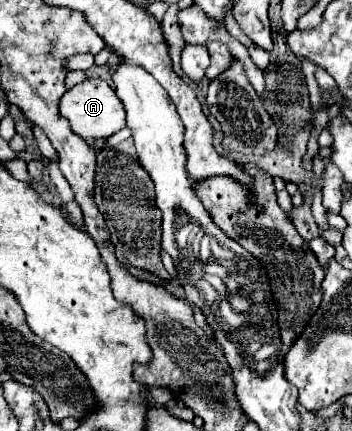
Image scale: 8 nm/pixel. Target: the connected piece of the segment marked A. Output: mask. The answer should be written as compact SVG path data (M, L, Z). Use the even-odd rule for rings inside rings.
M89 78L61 96L59 112L71 124L71 130L81 136L83 140L99 140L109 138L111 134L119 132L125 126L125 108L123 102L117 98L115 90L101 78Z

